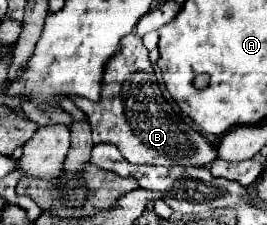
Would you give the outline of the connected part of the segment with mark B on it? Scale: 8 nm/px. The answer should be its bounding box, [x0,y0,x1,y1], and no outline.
[75,34,217,166]

